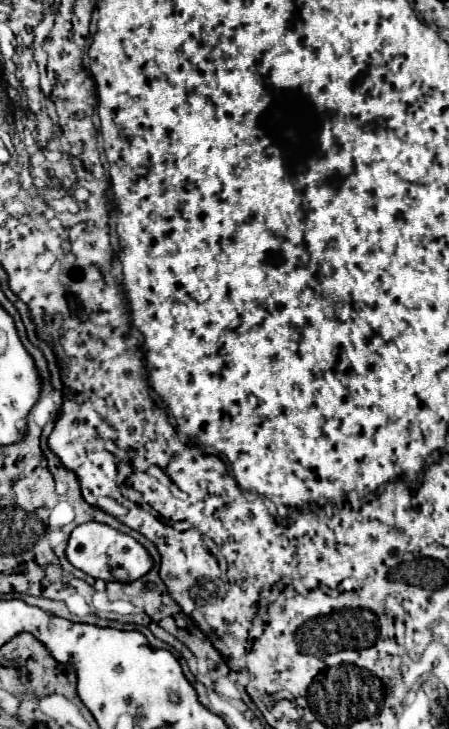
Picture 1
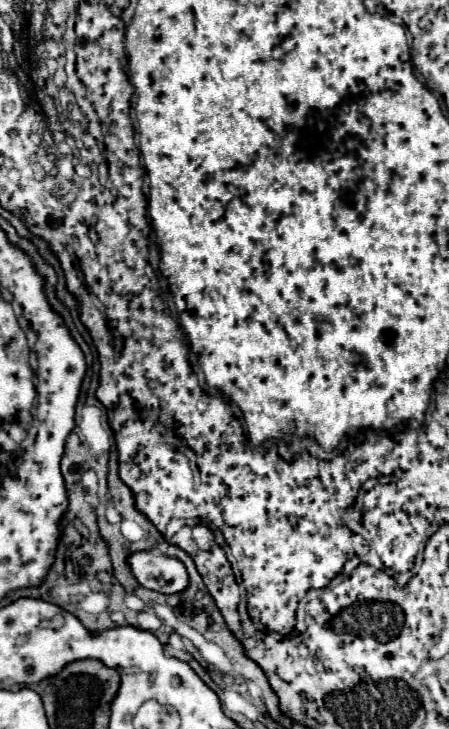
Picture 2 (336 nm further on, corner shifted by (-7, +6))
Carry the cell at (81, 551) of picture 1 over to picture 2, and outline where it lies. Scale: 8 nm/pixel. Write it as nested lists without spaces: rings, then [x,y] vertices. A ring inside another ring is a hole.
[[[134,551],[126,559],[132,575],[138,579],[138,583],[146,589],[154,589],[158,593],[178,593],[184,587],[188,587],[188,575],[182,561],[168,557],[168,555],[154,555],[152,551]]]

